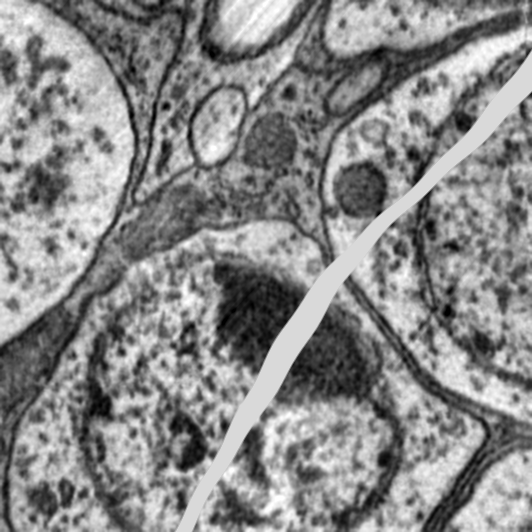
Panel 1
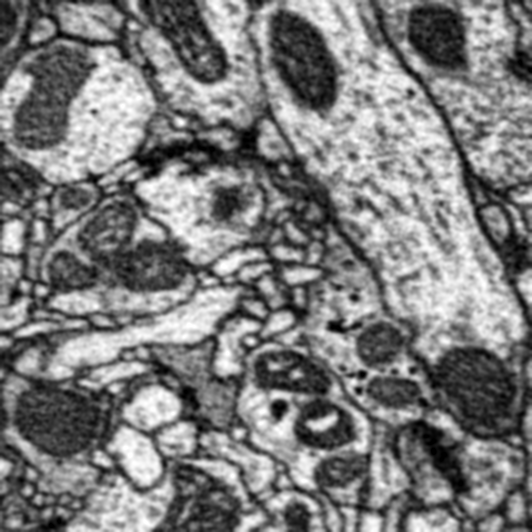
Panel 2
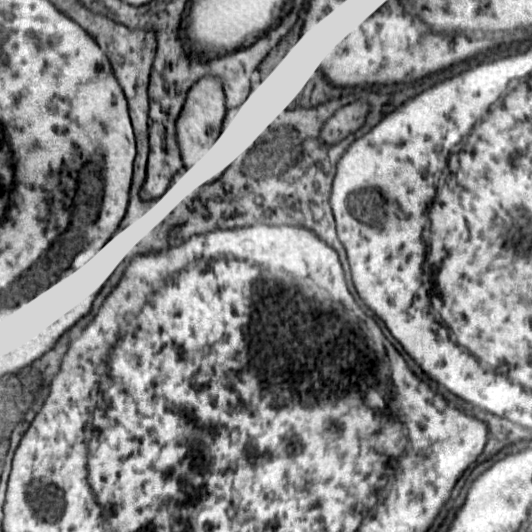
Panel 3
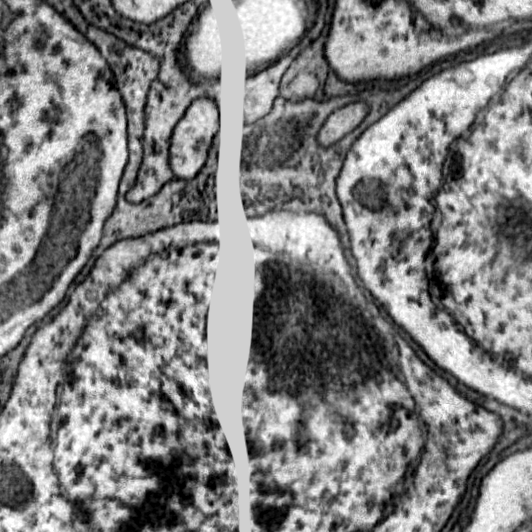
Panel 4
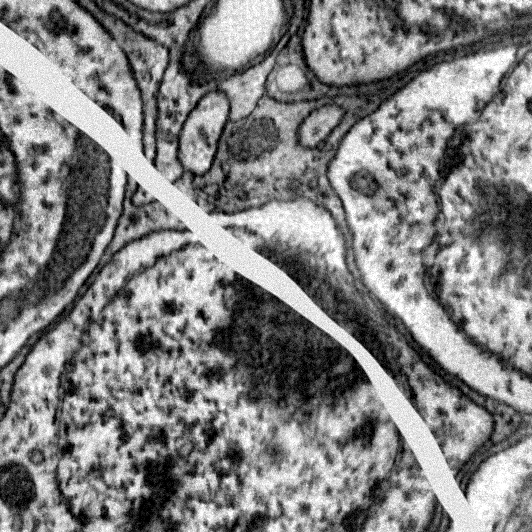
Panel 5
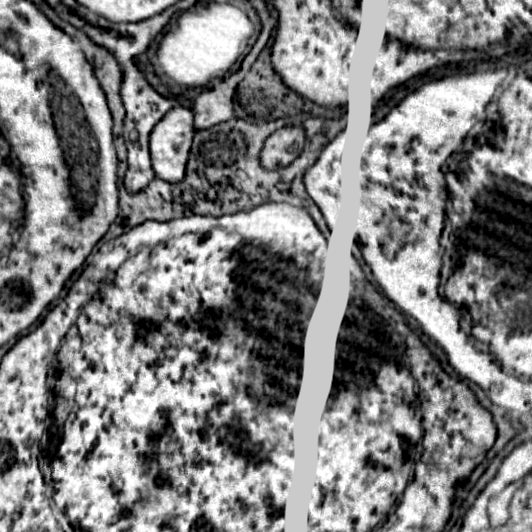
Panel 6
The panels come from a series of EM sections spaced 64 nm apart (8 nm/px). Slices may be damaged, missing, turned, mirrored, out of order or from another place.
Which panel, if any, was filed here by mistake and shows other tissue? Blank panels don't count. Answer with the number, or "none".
2

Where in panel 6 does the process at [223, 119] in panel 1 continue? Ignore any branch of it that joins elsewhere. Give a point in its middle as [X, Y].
[172, 138]

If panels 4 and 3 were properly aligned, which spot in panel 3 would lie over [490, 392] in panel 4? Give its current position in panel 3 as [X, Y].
[482, 402]

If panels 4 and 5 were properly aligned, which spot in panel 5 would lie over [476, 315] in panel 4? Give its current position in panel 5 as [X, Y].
[472, 310]

